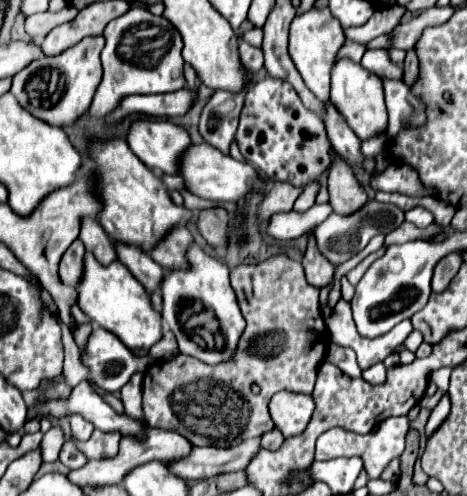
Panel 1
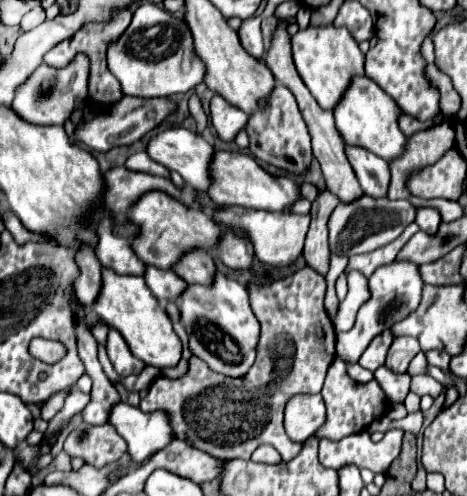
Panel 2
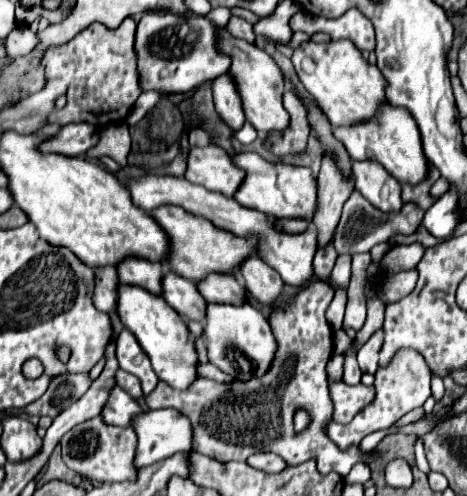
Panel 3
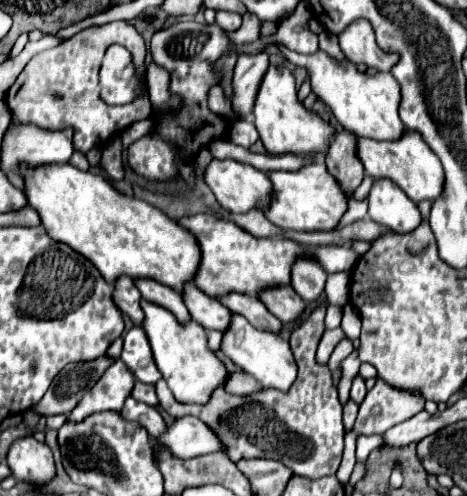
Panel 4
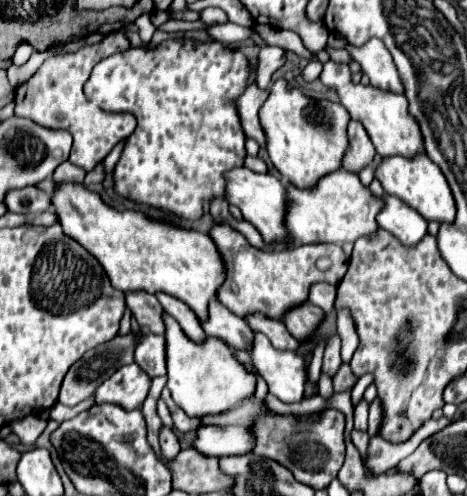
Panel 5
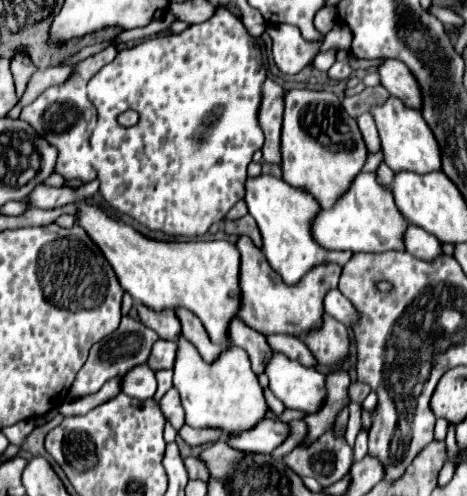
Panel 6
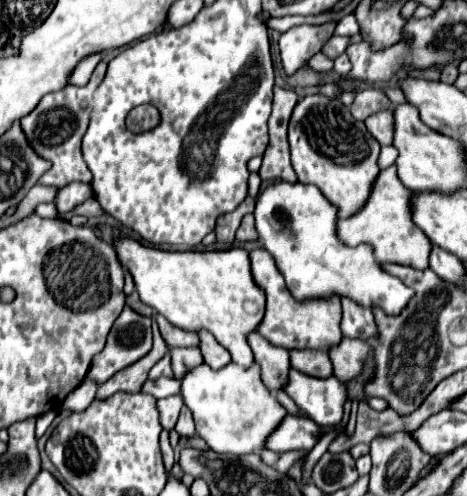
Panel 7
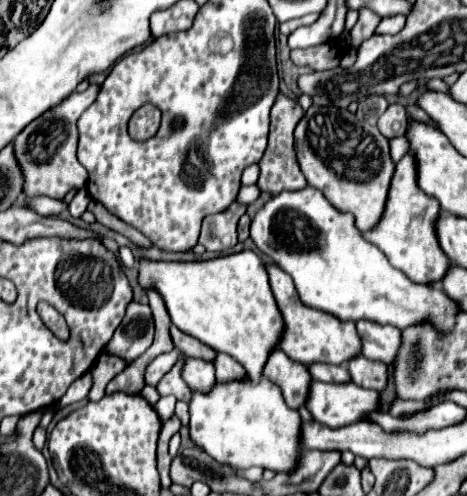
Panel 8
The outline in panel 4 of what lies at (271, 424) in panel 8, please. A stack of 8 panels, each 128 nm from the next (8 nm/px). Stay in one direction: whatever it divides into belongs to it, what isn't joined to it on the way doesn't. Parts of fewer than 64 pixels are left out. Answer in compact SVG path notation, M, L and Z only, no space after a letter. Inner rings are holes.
M142 300L142 308L146 314L142 328L150 340L156 366L162 372L164 380L168 382L174 398L182 404L208 404L212 392L216 388L224 388L230 372L208 348L206 330L194 320L188 322L186 326L180 326L178 320L172 316L172 312L160 308L158 304L148 304L146 300Z

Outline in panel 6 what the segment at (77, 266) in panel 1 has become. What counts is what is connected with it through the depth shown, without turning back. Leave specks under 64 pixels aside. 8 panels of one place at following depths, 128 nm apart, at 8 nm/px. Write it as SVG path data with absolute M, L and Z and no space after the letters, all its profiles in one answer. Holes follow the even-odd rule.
M138 306L140 320L152 328L162 340L178 340L182 336L182 326L180 320L176 318L174 312L152 312L150 308Z

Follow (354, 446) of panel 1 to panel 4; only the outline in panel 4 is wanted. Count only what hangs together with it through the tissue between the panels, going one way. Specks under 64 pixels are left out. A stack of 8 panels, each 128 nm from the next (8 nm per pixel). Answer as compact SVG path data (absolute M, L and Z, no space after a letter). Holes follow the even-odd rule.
M320 304L310 318L292 332L290 338L290 348L296 356L298 362L298 378L296 384L292 386L292 392L276 392L272 388L266 388L262 392L256 392L252 396L232 396L226 390L216 390L212 394L212 400L206 406L198 404L180 404L172 396L168 384L164 380L156 382L156 394L160 398L160 406L172 416L172 418L182 418L182 416L196 416L204 420L216 434L220 434L220 440L228 444L226 454L232 458L232 462L240 458L270 458L270 460L280 460L284 466L288 466L296 476L304 476L310 480L318 480L324 476L336 474L340 460L342 460L342 450L344 450L344 424L342 424L342 404L338 402L338 392L332 384L332 374L328 366L320 366L316 362L316 348L320 342L320 336L324 332L324 312L326 304Z

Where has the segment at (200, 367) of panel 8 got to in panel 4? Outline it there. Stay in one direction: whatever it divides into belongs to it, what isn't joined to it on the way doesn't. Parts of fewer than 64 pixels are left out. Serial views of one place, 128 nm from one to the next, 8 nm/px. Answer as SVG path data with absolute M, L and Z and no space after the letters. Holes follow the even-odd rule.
M134 326L124 336L124 350L120 354L120 360L134 372L134 376L140 382L156 384L162 378L160 370L154 364L154 356L152 356L152 348L150 348L148 336L138 326Z

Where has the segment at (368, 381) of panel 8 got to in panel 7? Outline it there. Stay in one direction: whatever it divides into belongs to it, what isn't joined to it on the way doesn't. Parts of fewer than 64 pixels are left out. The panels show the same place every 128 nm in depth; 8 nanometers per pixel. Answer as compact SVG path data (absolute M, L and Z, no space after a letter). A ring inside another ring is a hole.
M344 338L342 344L338 344L336 348L332 348L332 352L328 352L334 364L334 376L344 382L350 382L356 376L360 376L364 370L364 362L370 356L368 348L370 348L368 344L360 344L352 338Z

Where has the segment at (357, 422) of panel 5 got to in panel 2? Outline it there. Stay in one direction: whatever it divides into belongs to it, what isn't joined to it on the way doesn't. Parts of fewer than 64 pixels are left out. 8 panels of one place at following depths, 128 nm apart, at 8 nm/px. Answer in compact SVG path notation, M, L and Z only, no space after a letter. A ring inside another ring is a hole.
M392 262L388 266L380 266L376 268L376 272L368 278L370 282L370 292L372 298L358 310L356 316L356 324L350 332L346 334L338 334L338 358L342 358L346 364L356 364L362 350L366 348L366 344L380 334L382 330L390 328L396 320L402 320L404 316L408 316L408 312L416 310L420 304L420 288L422 288L422 278L418 274L418 266L412 262Z

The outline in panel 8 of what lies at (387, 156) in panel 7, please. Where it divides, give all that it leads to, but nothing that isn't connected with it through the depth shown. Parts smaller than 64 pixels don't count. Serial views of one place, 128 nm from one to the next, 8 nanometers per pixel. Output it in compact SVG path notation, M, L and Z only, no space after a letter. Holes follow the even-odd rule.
M402 136L402 138L392 138L390 140L390 152L392 152L392 160L400 160L406 152L408 152L408 138Z

